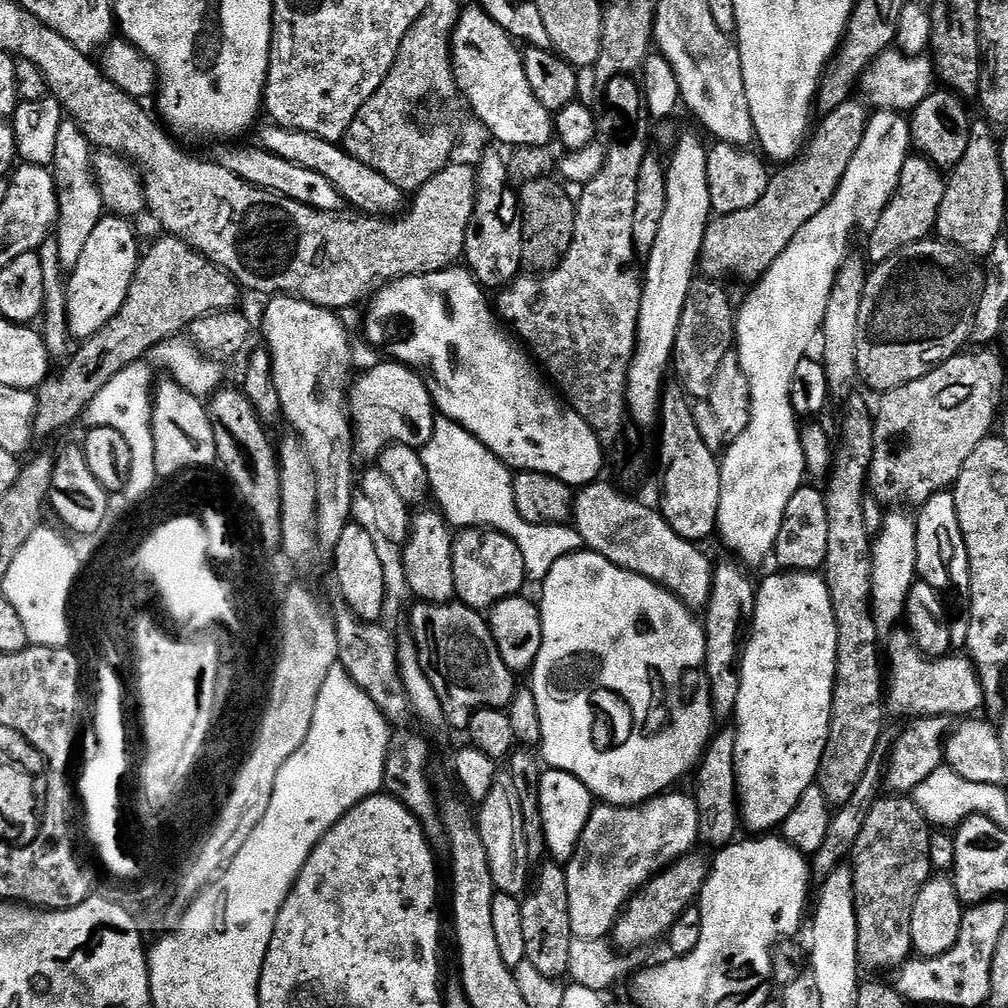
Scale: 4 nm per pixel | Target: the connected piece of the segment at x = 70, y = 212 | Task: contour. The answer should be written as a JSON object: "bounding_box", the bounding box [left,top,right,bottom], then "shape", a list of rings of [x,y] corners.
{"bounding_box":[50,120,105,270],"shape":[[[72,120],[61,121],[50,170],[55,178],[56,196],[59,198],[59,218],[56,220],[54,239],[58,244],[59,260],[66,270],[76,268],[91,231],[105,211],[104,200],[92,170],[91,157],[92,145],[79,125]]]}

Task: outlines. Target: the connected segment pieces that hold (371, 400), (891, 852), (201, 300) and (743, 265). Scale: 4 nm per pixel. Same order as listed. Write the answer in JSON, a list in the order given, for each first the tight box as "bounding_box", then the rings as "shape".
[{"bounding_box":[348,364,438,461],"shape":[[[376,364],[369,372],[357,375],[348,389],[348,410],[354,425],[354,452],[375,461],[393,442],[423,449],[434,434],[438,413],[425,377],[406,364]]]},{"bounding_box":[850,794,932,968],"shape":[[[888,794],[876,801],[850,855],[854,878],[858,954],[868,968],[892,968],[909,959],[913,951],[910,918],[914,902],[932,872],[930,823],[912,798]]]},{"bounding_box":[33,234,242,439],"shape":[[[164,234],[161,237],[161,240],[149,252],[147,249],[141,255],[134,278],[130,282],[126,302],[122,302],[122,310],[118,310],[118,314],[114,314],[114,318],[110,318],[110,322],[106,322],[106,326],[102,326],[102,330],[98,330],[98,334],[83,341],[79,345],[80,349],[77,347],[59,365],[61,368],[57,372],[55,369],[48,379],[37,388],[33,433],[37,439],[46,438],[54,432],[68,427],[79,416],[81,419],[87,413],[90,402],[94,402],[94,398],[98,398],[98,390],[102,390],[102,386],[106,386],[106,382],[110,382],[110,378],[114,378],[114,374],[126,370],[132,364],[141,363],[145,359],[144,355],[147,352],[149,355],[157,344],[183,333],[193,322],[208,312],[226,312],[239,305],[236,303],[240,300],[242,289],[219,264],[212,263],[201,252],[191,248],[185,240],[180,240],[177,236]]]},{"bounding_box":[700,98,870,281],"shape":[[[850,98],[834,110],[823,113],[824,121],[821,124],[819,121],[815,125],[814,135],[807,141],[802,155],[783,165],[779,169],[780,173],[777,176],[775,173],[769,179],[766,194],[762,194],[762,198],[754,202],[754,206],[746,210],[738,210],[734,214],[717,215],[709,220],[708,229],[704,235],[704,245],[700,251],[700,264],[703,271],[704,268],[708,271],[705,273],[709,277],[720,278],[723,272],[733,272],[734,275],[741,276],[744,280],[759,281],[764,271],[780,257],[782,250],[790,246],[794,234],[798,234],[798,230],[802,230],[802,226],[806,226],[806,222],[814,218],[814,214],[818,214],[828,205],[834,190],[838,190],[838,182],[842,182],[842,174],[846,174],[846,166],[850,166],[850,158],[854,158],[854,150],[862,146],[862,138],[866,134],[870,112],[865,101],[860,100]]]}]

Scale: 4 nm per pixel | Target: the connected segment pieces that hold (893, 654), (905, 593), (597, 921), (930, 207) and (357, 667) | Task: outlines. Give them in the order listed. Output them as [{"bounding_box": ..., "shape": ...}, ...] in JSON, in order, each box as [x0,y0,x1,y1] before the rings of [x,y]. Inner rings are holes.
[{"bounding_box":[886,627,984,718],"shape":[[[897,627],[892,634],[892,641],[886,644],[886,708],[891,715],[893,712],[907,718],[966,718],[983,707],[984,688],[974,663],[967,655],[930,657],[916,644],[907,627]]]},{"bounding_box":[872,511,919,630],"shape":[[[889,511],[884,517],[884,525],[875,533],[872,545],[872,618],[877,628],[888,630],[899,625],[903,616],[905,619],[912,590],[918,580],[919,562],[916,520],[904,512]]]},{"bounding_box":[566,790,701,939],"shape":[[[672,790],[667,794],[661,794],[652,797],[650,800],[644,801],[643,804],[635,806],[625,806],[622,804],[605,804],[603,802],[597,803],[591,814],[589,821],[586,822],[585,829],[582,830],[580,841],[577,842],[576,852],[573,854],[571,860],[566,864],[566,886],[568,887],[568,905],[570,906],[570,926],[572,927],[573,937],[578,939],[605,939],[611,933],[612,929],[616,927],[616,919],[620,917],[621,912],[624,910],[625,904],[636,895],[637,892],[643,888],[644,883],[661,868],[668,867],[669,864],[675,862],[679,856],[685,856],[686,853],[693,851],[697,847],[696,840],[701,839],[700,835],[700,811],[696,805],[695,795],[684,792],[676,792],[680,790]]]},{"bounding_box":[867,155,946,262],"shape":[[[909,155],[902,166],[902,174],[896,193],[892,195],[892,201],[886,206],[878,226],[867,237],[869,256],[867,259],[869,261],[872,259],[872,262],[889,260],[906,245],[929,239],[936,227],[936,215],[944,197],[945,187],[946,180],[941,169],[937,168],[927,156]]]},{"bounding_box":[334,606,410,722],"shape":[[[347,606],[341,607],[341,612],[335,613],[334,619],[340,651],[338,663],[354,678],[356,685],[380,707],[380,711],[389,721],[396,722],[404,715],[409,715],[410,705],[398,666],[397,637],[395,635],[392,637],[383,628],[383,623],[362,620]]]}]

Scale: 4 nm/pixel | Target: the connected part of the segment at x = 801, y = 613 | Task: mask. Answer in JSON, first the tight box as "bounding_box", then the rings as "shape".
{"bounding_box":[734,570,838,834],"shape":[[[776,570],[773,576],[759,581],[756,589],[756,603],[754,615],[751,617],[752,633],[747,633],[746,643],[742,648],[742,659],[738,664],[740,674],[740,689],[738,702],[734,713],[734,727],[736,730],[736,790],[738,793],[738,812],[742,817],[742,824],[749,828],[752,834],[768,834],[779,829],[785,818],[792,813],[794,806],[798,806],[798,798],[806,794],[806,790],[817,783],[820,775],[822,754],[826,750],[828,731],[832,721],[832,695],[836,685],[836,655],[838,654],[838,626],[836,625],[836,603],[832,600],[832,591],[828,588],[828,581],[819,571],[802,572],[797,570]]]}

